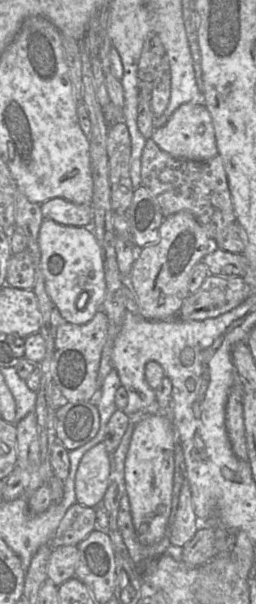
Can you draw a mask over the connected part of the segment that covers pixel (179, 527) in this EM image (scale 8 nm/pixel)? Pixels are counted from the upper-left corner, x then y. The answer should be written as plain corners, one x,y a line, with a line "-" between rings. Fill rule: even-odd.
185,478
179,495
176,518
170,533
172,547
182,548
193,538
197,529
199,529
199,521
194,512
190,485

